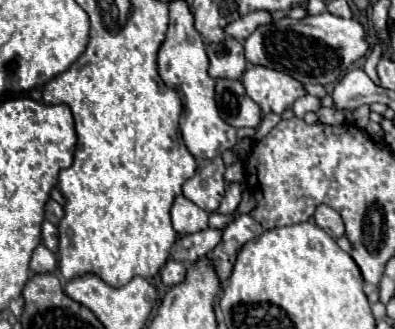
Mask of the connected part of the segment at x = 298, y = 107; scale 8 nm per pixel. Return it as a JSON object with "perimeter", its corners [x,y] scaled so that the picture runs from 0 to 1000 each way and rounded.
{"perimeter":[[[785,286],[754,298],[754,310],[744,310],[744,322],[739,322],[739,334],[754,359],[770,359],[775,340],[805,340],[805,328],[810,328],[810,298],[785,292]]]}

